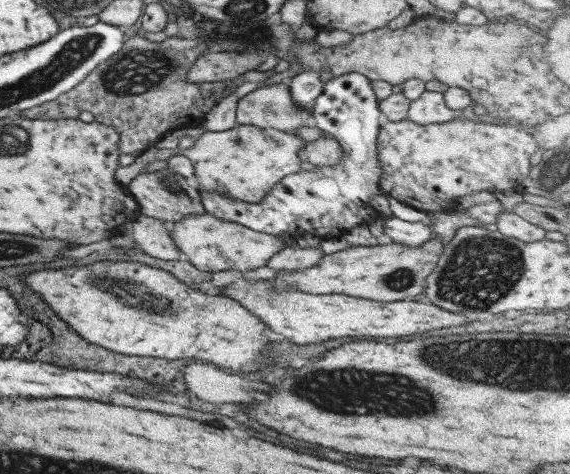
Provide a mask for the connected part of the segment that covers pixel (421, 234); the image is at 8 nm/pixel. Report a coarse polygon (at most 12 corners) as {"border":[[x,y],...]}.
{"border":[[385,220],[384,233],[407,247],[423,245],[434,235],[429,224]]}

